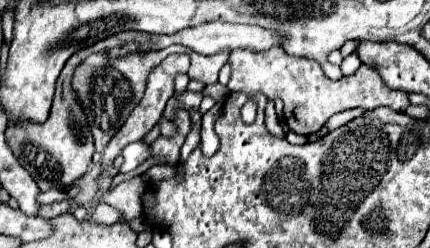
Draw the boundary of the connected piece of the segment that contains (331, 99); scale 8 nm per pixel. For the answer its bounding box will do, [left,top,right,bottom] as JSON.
[228,47,410,135]

